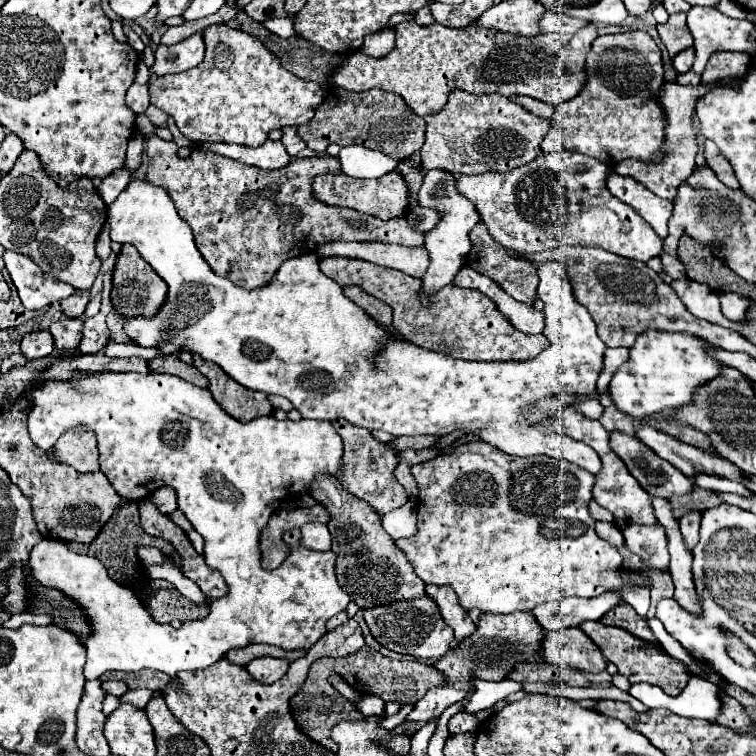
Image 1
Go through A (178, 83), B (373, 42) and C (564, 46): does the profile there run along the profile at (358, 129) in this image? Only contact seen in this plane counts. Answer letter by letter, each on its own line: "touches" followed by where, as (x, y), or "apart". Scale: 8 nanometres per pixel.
A: touches (315, 111)
B: apart
C: touches (384, 91)

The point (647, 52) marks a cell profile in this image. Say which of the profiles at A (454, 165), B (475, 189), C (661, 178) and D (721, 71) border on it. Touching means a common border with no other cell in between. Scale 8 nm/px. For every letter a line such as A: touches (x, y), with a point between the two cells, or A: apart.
A: touches (545, 135)
B: touches (581, 154)
C: touches (664, 133)
D: apart

